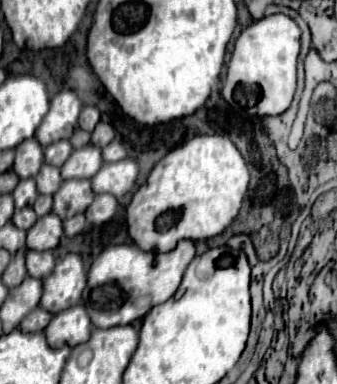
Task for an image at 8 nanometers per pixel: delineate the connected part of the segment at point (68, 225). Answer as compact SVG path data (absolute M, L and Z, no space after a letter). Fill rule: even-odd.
M75 215L75 217L71 217L71 219L65 219L65 221L63 221L65 235L67 235L67 237L75 237L77 233L83 231L83 225L85 225L85 215Z

